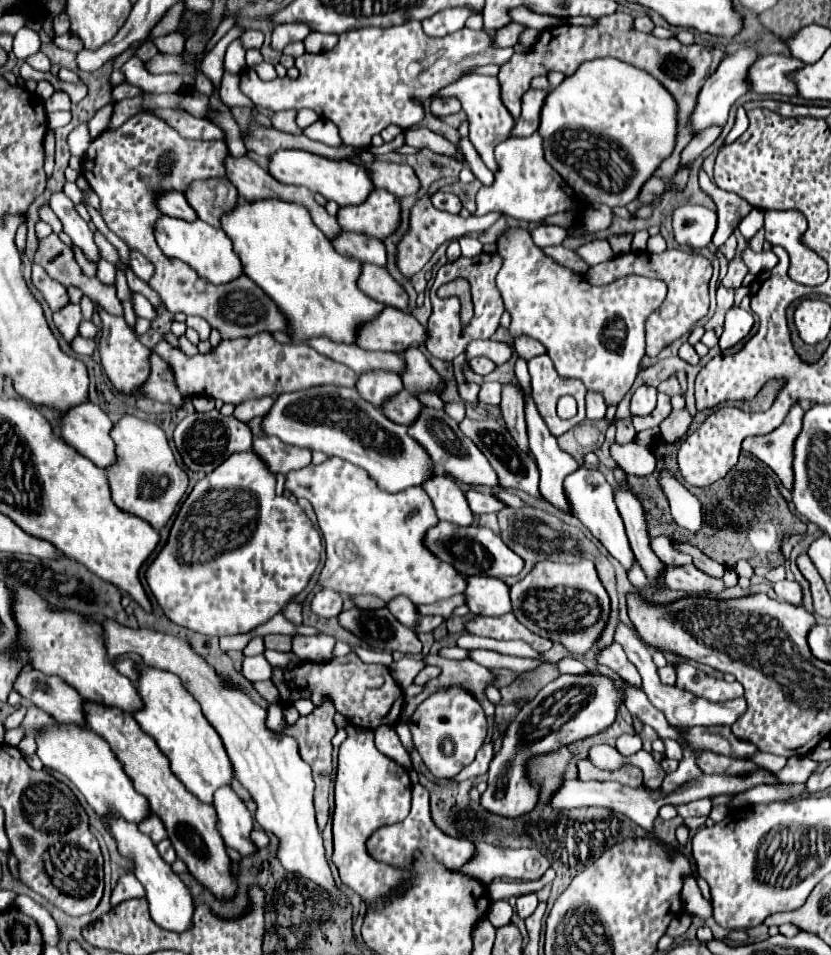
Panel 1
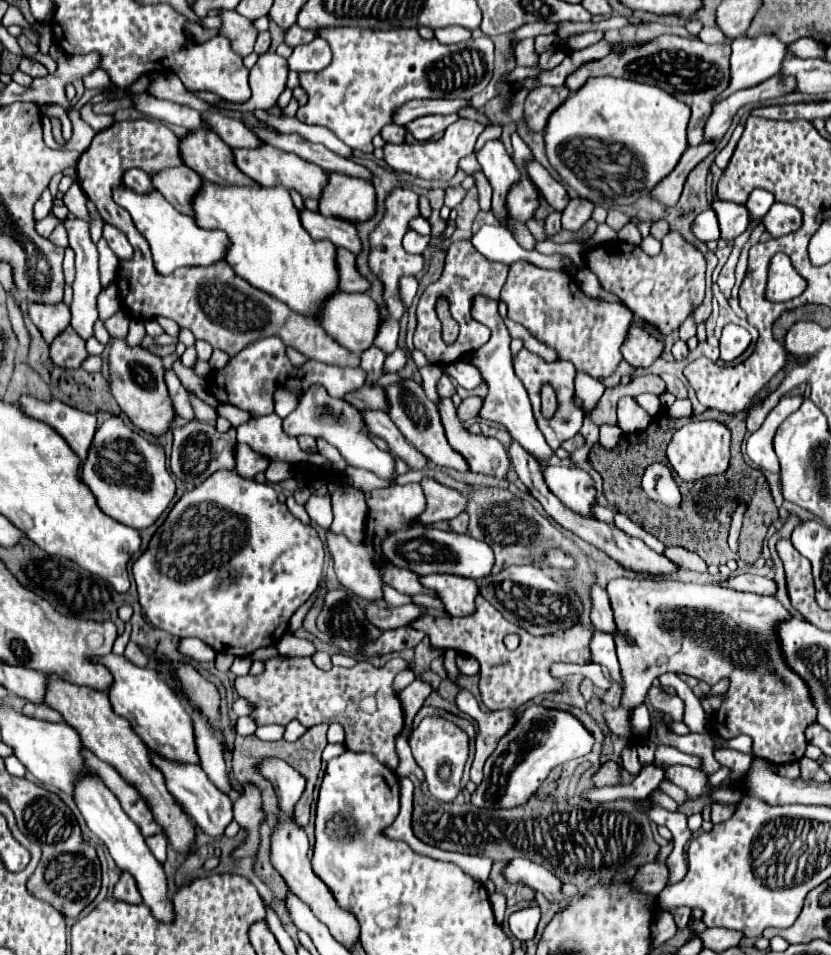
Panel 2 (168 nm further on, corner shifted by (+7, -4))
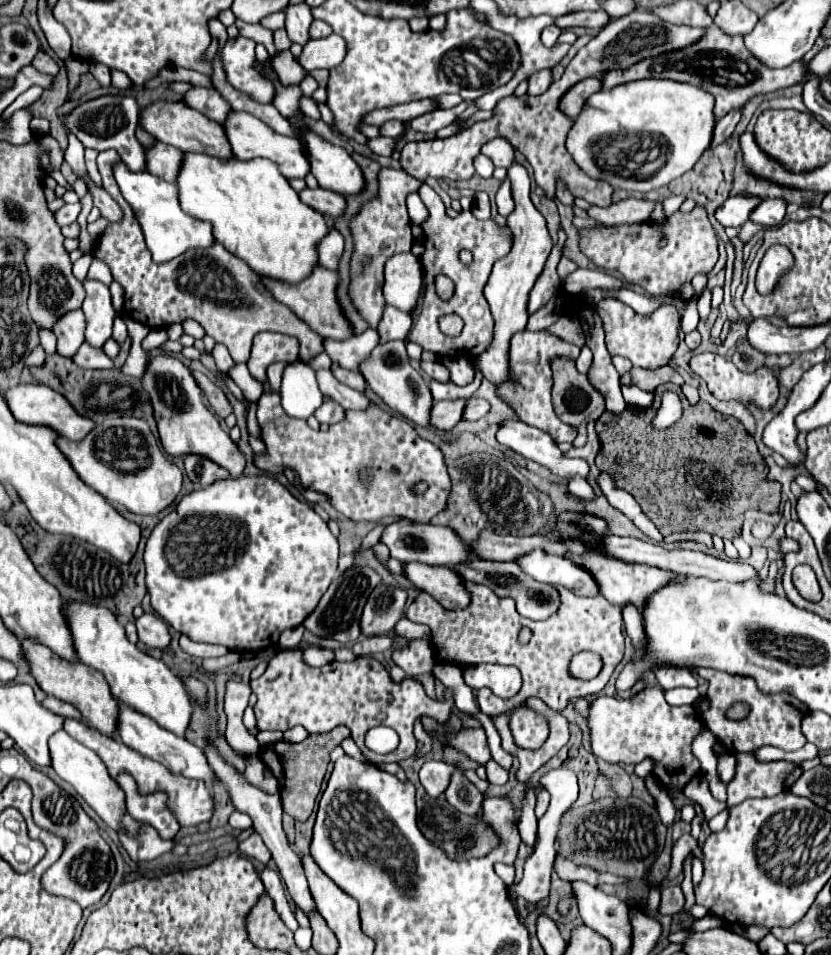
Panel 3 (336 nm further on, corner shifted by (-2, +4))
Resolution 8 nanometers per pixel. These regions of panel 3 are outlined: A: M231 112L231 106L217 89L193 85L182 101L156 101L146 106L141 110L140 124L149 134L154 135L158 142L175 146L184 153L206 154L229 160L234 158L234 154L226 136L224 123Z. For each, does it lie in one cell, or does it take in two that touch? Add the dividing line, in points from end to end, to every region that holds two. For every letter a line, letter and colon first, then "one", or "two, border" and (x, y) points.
A: two, border (183, 100), (187, 105), (197, 109), (223, 126)

